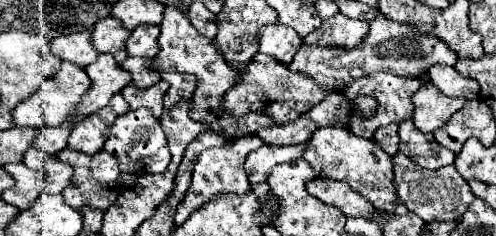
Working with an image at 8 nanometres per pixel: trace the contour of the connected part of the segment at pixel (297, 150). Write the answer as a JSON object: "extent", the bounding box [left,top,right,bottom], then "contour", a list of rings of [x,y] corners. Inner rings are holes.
{"extent":[245,143,305,203],"contour":[[[305,143],[293,145],[293,147],[261,145],[257,151],[251,151],[247,155],[245,171],[249,177],[249,185],[251,185],[251,191],[257,195],[257,199],[261,199],[261,203],[265,203],[269,195],[269,183],[267,183],[269,171],[273,171],[277,163],[299,159],[303,151],[305,151]]]}

